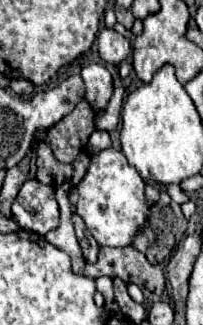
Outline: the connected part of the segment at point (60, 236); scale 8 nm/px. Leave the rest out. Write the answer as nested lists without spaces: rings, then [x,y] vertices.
[[[65,180],[63,184],[57,186],[57,202],[61,208],[61,224],[57,230],[51,230],[45,240],[53,246],[57,246],[59,250],[67,252],[71,256],[72,270],[75,274],[83,274],[85,268],[85,258],[81,252],[81,246],[77,242],[75,230],[73,230],[73,222],[71,222],[71,202],[69,202],[69,192],[73,188],[71,180]]]

